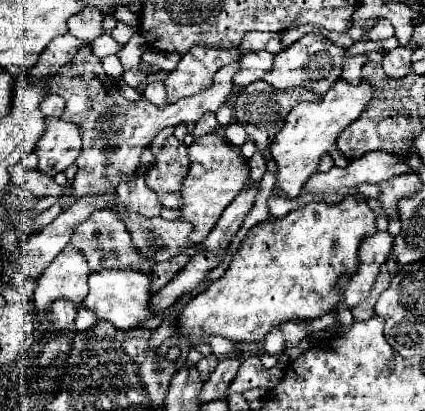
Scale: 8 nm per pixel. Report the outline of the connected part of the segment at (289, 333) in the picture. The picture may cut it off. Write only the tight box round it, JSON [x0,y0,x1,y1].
[280,320,310,344]

